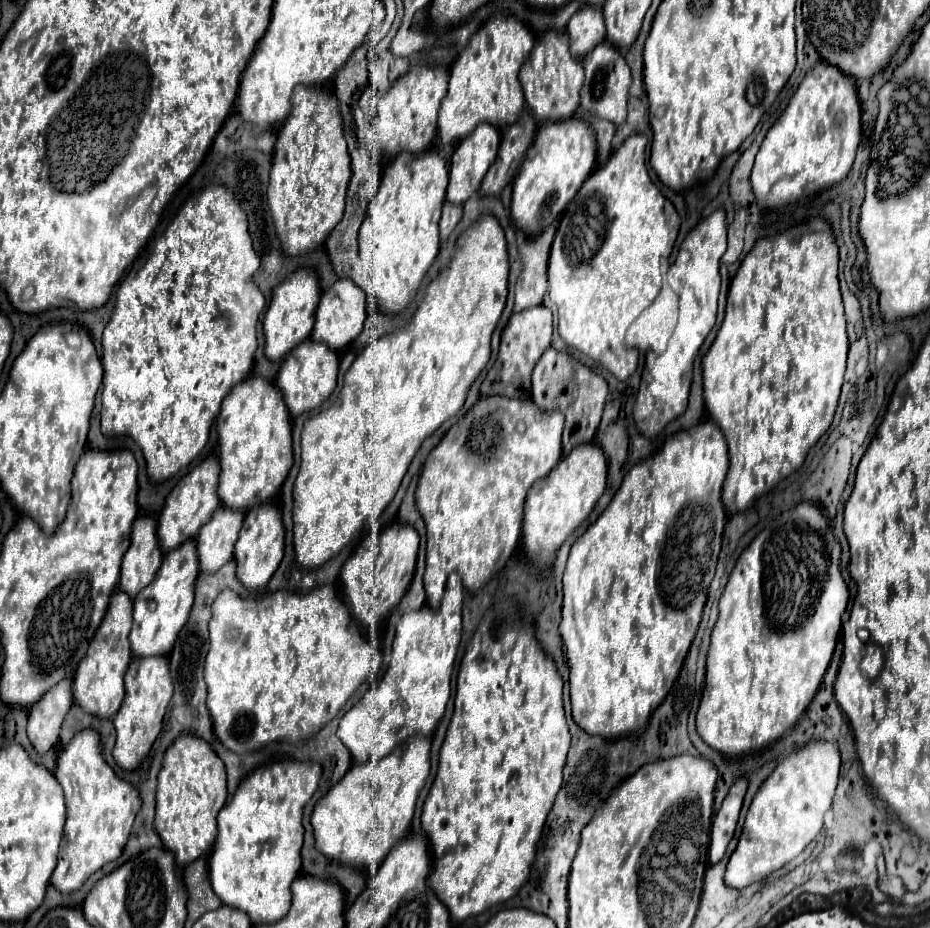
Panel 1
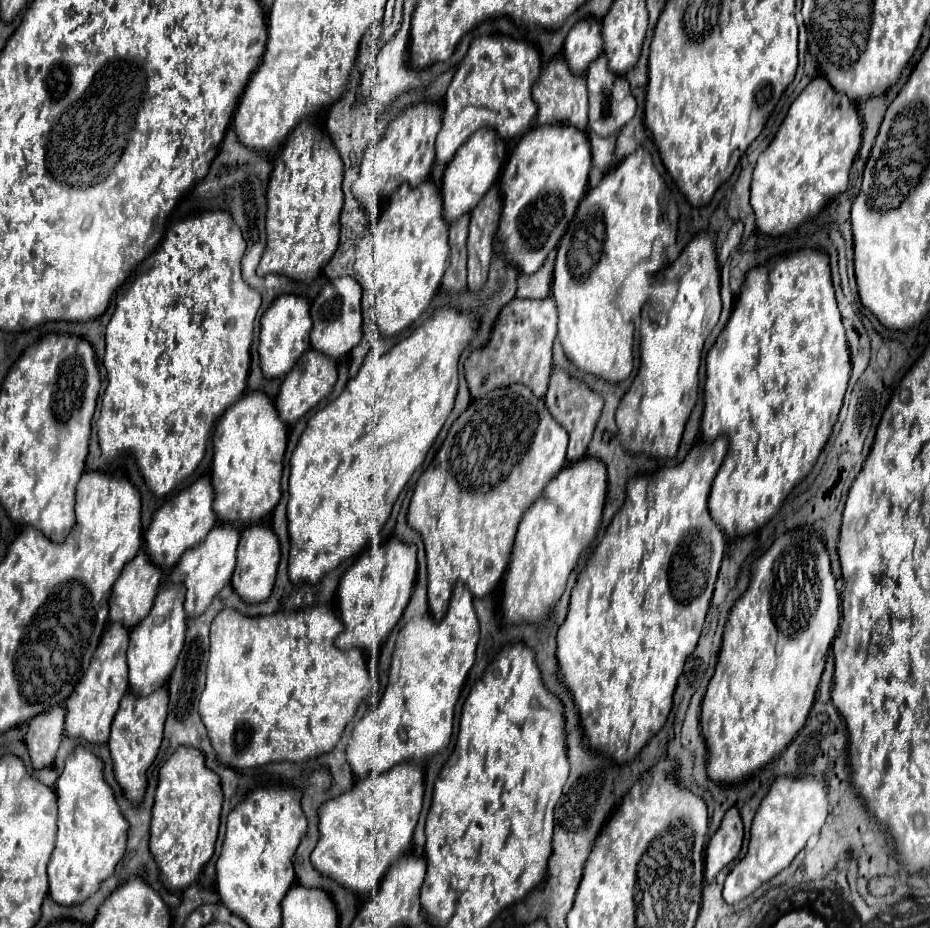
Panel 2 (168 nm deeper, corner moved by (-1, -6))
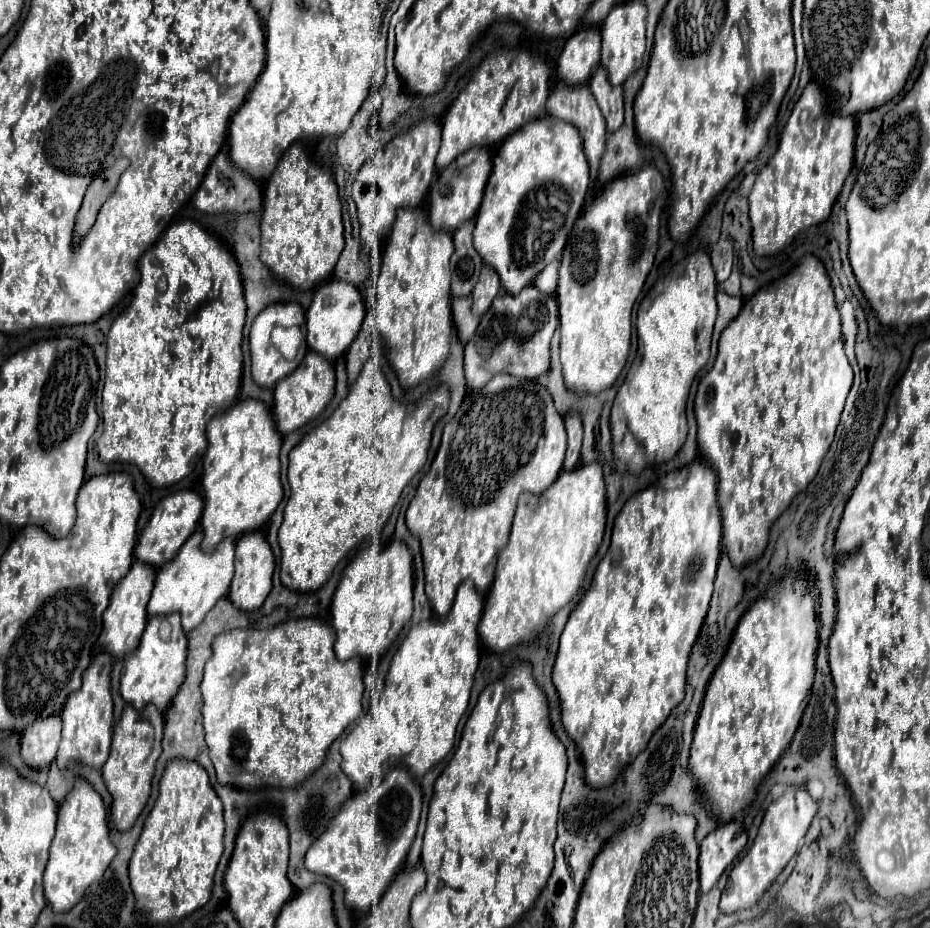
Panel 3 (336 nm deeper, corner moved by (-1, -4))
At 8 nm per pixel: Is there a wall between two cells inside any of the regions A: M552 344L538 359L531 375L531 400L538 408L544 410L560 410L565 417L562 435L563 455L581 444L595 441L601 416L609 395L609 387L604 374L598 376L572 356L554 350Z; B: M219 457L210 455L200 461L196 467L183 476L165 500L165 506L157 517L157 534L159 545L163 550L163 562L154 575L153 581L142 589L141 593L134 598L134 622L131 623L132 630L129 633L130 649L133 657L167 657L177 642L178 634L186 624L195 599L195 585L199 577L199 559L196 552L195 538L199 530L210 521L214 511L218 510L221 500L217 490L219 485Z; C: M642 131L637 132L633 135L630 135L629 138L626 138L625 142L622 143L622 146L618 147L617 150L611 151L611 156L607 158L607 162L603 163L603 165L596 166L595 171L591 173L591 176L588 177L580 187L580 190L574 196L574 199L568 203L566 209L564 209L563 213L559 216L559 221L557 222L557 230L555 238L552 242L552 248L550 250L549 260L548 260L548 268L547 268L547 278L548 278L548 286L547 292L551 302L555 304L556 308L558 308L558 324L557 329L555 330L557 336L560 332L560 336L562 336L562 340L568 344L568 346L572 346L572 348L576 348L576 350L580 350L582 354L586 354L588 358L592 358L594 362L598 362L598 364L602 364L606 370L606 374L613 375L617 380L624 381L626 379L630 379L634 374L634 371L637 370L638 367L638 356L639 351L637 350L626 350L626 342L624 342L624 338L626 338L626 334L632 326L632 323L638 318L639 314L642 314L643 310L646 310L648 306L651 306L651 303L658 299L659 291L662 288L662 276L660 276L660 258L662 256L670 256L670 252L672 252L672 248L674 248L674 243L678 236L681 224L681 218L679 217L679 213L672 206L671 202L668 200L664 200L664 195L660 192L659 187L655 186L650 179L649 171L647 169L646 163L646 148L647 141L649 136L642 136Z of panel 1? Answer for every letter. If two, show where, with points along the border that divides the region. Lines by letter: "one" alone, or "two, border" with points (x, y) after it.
A: one
B: two, border (194, 539), (190, 538), (183, 541), (176, 548), (170, 549), (164, 554)
C: one

